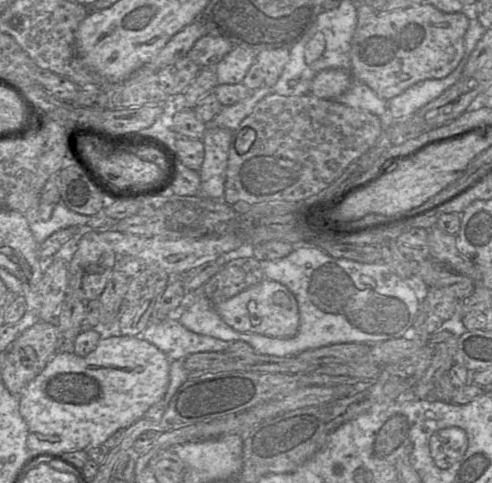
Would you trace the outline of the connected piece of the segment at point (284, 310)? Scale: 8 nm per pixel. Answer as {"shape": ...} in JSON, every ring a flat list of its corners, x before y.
{"shape":[[263,279,212,307,221,320,236,332,287,339,294,337,298,331,299,313,294,296,285,286,272,280]]}

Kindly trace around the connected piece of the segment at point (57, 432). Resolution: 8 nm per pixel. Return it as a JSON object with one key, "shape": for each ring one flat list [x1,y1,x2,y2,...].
{"shape":[[102,331,97,347,85,357,71,350,59,350,18,397,20,413,28,425,27,447,32,453,63,457,61,454,65,452,86,451,103,445,113,433,143,418,152,405,162,400,169,382,169,359,141,336,120,336]]}

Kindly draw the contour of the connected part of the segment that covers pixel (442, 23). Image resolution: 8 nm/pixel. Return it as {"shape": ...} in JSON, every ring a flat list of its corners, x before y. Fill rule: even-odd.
{"shape":[[364,2,357,4,357,25,350,49,352,73,385,100,418,82,443,79,464,57,469,24,463,13,445,13,428,2,392,11,378,11]]}

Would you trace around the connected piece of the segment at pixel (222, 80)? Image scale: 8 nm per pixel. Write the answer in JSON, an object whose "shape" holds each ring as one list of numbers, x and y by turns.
{"shape":[[234,46,223,59,214,66,218,84,242,83,250,67,256,62,256,52,250,48]]}

